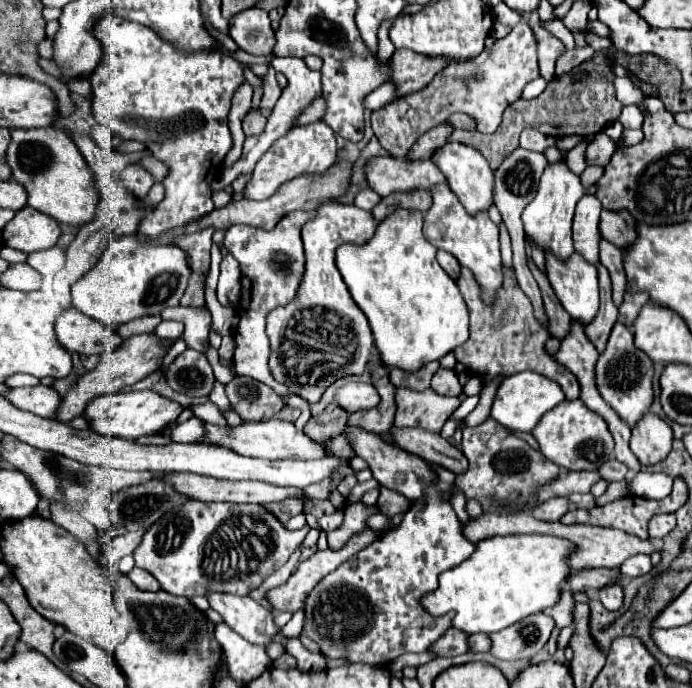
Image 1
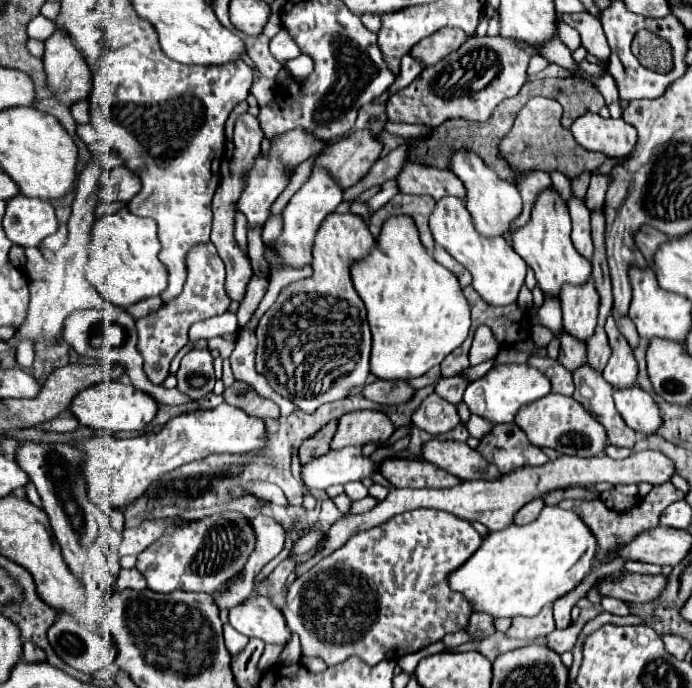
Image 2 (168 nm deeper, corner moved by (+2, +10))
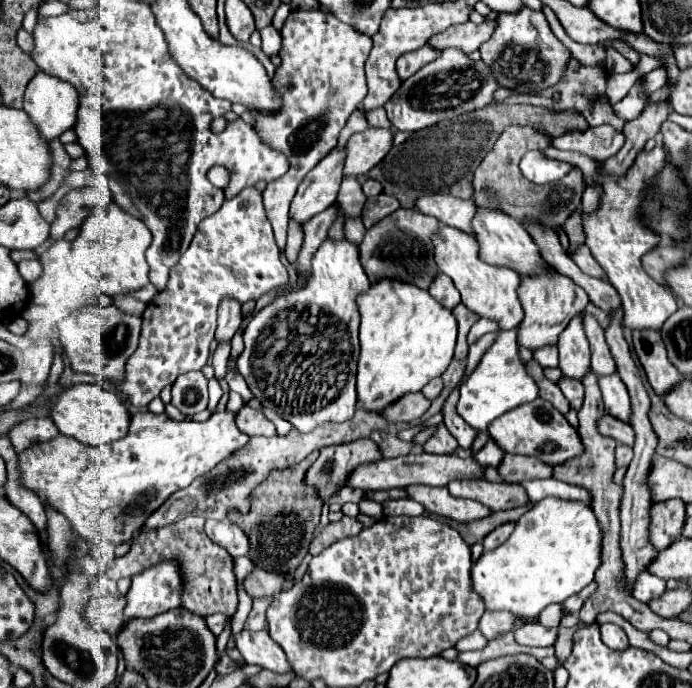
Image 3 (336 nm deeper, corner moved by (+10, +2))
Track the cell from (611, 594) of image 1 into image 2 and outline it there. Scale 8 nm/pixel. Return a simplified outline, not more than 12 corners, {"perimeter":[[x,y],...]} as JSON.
{"perimeter":[[602,598],[602,610],[628,616],[630,610],[618,598]]}

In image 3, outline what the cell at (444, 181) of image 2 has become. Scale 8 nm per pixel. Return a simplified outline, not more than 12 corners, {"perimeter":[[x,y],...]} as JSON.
{"perimeter":[[420,196],[416,210],[446,226],[472,232],[474,200]]}

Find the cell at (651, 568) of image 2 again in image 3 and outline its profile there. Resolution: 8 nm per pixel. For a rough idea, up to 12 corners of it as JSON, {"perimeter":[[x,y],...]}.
{"perimeter":[[650,572],[636,578],[634,598],[648,604],[666,590]]}

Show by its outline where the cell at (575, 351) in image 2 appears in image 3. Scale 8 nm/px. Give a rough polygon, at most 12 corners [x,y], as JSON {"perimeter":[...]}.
{"perimeter":[[558,380],[560,390],[568,398],[570,406],[580,410],[584,400],[582,382]]}

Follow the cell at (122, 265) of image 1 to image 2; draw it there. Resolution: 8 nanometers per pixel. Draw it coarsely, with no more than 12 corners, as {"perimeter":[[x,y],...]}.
{"perimeter":[[106,214],[90,232],[90,282],[128,308],[158,296],[158,224]]}

